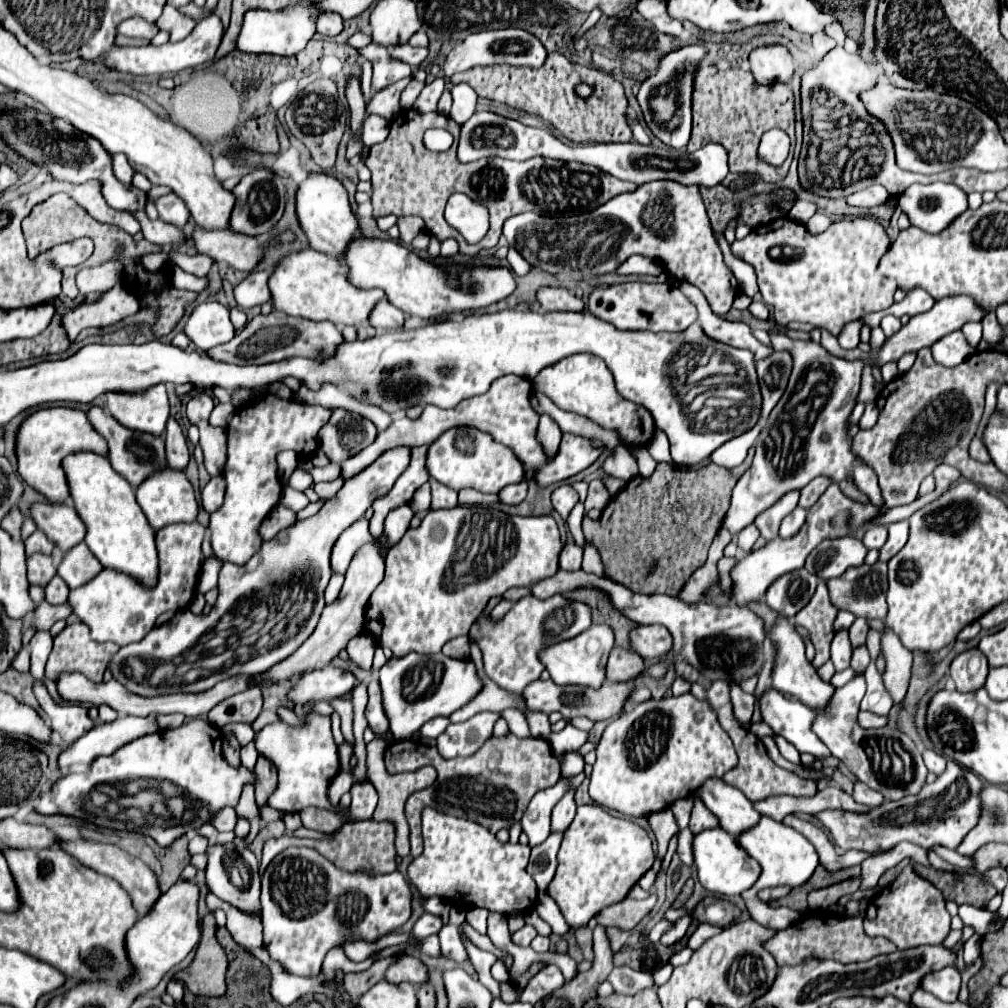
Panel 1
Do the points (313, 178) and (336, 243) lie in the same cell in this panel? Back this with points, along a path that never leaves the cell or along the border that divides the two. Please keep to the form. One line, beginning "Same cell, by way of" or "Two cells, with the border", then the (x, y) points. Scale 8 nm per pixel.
Same cell, by way of (326, 232)

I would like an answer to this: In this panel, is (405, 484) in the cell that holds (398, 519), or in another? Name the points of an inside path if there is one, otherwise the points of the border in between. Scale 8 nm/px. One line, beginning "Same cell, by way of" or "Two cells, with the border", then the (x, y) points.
Two cells, with the border (377, 539), (383, 538), (385, 536), (386, 517), (394, 509), (397, 509), (402, 505), (409, 504)

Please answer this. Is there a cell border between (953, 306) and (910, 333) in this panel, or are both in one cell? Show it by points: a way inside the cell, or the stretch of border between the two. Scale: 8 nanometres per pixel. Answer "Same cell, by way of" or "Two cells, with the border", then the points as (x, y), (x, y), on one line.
Same cell, by way of (932, 325)

